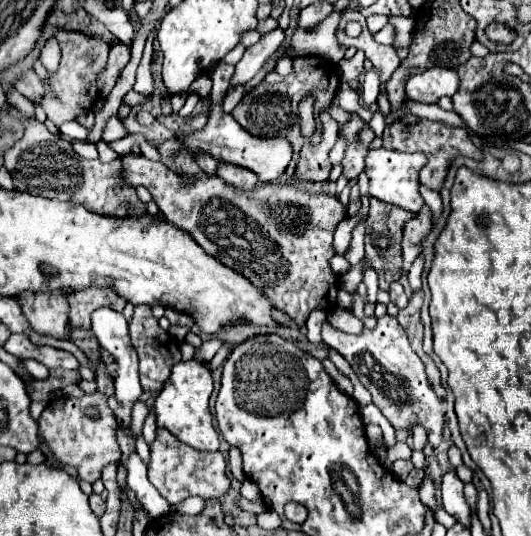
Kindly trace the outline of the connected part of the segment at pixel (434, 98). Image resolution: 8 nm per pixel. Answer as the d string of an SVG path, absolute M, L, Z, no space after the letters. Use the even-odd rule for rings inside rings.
M431 67L407 79L405 91L407 97L419 103L437 103L439 97L451 97L457 91L459 79L455 69L447 67Z

